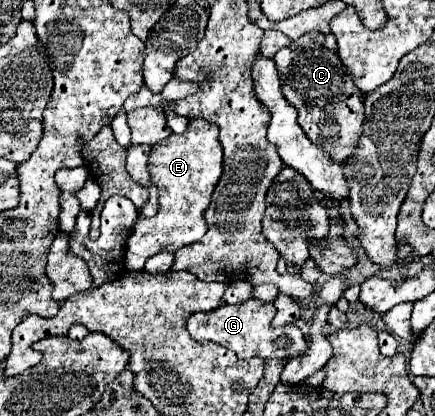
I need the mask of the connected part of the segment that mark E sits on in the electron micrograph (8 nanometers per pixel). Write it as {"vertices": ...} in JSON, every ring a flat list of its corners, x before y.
{"vertices":[[192,119,188,129,182,135,170,135,156,143,152,147,150,155,150,173,152,173,152,183,160,191,160,209,152,219,138,219,134,225,134,231,128,239,128,249,126,249,126,269,128,271,138,271,144,267,146,259,160,251,178,251,184,245,190,245,192,241,200,241,204,233,208,231,208,223,204,219,204,213,210,205,210,197,214,193,214,187,220,179,222,173,222,145,218,141,218,127,214,123,208,123,204,119]]}

